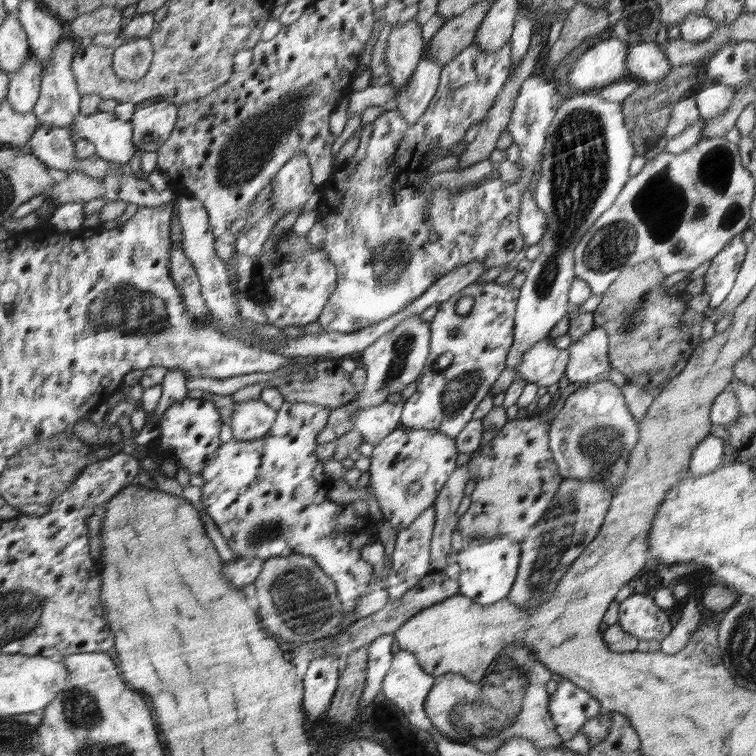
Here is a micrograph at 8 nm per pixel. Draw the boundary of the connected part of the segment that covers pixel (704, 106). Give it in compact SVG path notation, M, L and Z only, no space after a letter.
M716 80L716 83L702 86L700 91L694 94L699 117L713 119L722 115L732 104L736 91L736 88L731 87L725 81L719 80Z

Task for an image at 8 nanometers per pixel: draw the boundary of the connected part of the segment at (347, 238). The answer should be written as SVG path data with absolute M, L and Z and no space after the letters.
M510 42L492 53L471 45L441 68L435 96L416 123L408 125L396 108L389 106L382 117L362 128L358 148L347 164L352 172L344 175L348 188L338 206L340 210L324 212L324 209L316 209L317 222L328 227L321 247L339 268L339 289L335 290L318 318L324 331L349 333L386 320L406 309L439 278L459 266L482 262L486 271L496 267L506 270L506 264L516 258L524 244L519 230L519 208L524 191L534 183L533 173L524 172L518 182L510 184L510 194L504 196L470 196L470 200L458 200L456 196L438 196L448 192L445 188L433 190L426 196L416 190L428 178L424 177L432 163L426 160L428 150L446 150L458 144L474 122L480 124L478 120L487 117L486 112L493 108L494 100L509 79L510 56Z

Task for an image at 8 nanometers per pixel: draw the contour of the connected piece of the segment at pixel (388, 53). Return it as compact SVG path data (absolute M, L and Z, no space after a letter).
M413 18L399 29L392 28L387 41L384 62L396 92L401 92L408 84L424 52L422 27L416 22Z

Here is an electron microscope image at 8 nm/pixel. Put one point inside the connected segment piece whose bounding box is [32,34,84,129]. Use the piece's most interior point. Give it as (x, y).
(59, 101)

